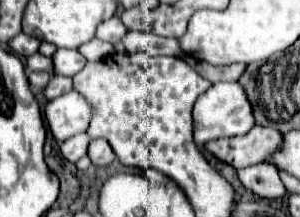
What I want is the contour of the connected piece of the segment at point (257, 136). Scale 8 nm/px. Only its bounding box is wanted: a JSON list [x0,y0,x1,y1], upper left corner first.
[206,126,282,168]

